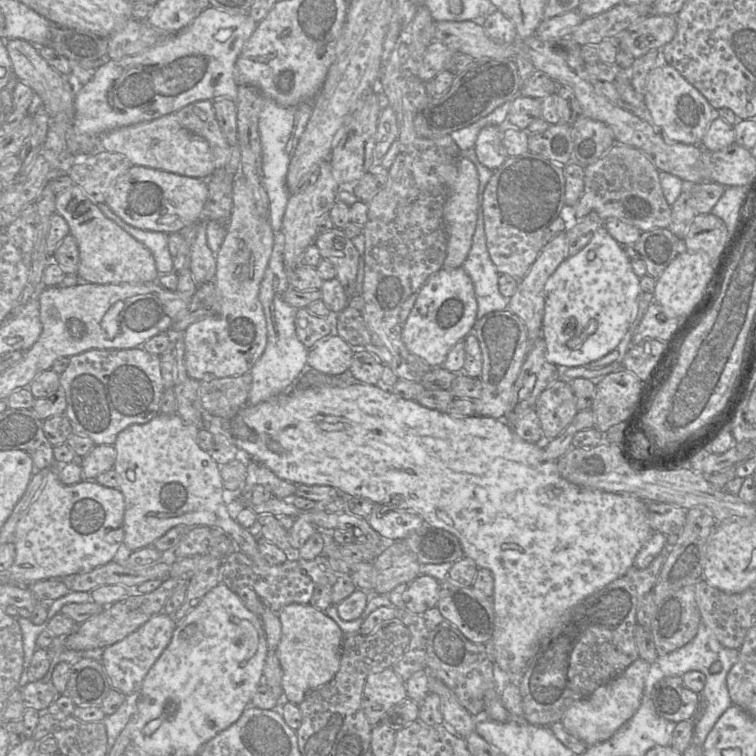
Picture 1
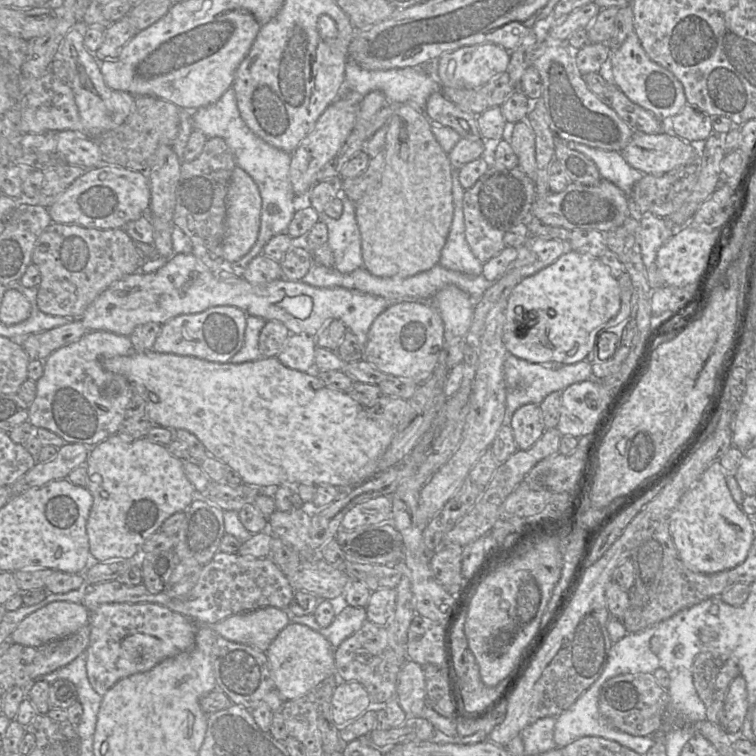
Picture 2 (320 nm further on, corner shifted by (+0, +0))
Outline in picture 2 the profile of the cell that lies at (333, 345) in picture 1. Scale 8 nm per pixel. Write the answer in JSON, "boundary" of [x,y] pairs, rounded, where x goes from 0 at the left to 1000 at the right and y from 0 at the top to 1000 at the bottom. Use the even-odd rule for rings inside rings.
{"boundary":[[[405,442],[382,443],[374,462],[365,474],[378,485],[419,496],[415,483],[417,447]]]}

